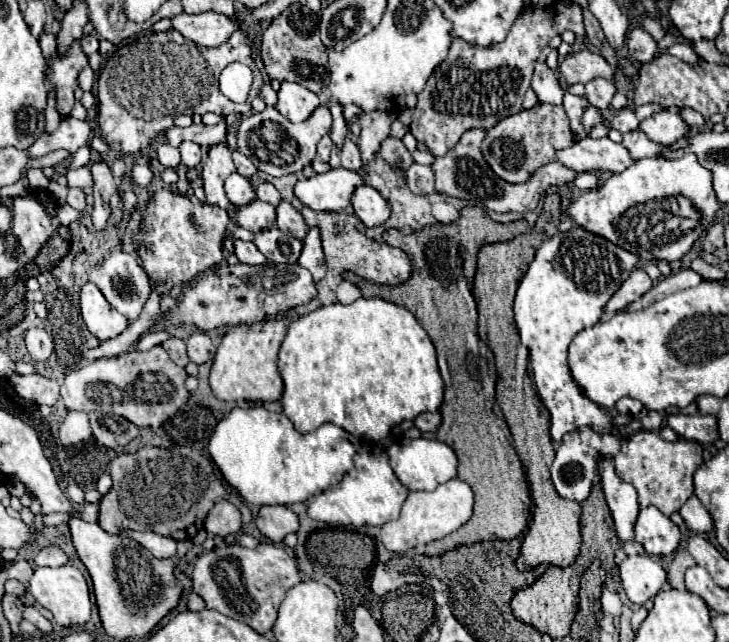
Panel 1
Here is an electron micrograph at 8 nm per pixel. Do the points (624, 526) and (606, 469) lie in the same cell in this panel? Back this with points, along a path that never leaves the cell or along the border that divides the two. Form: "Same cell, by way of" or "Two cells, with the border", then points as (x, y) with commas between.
Same cell, by way of (622, 520), (613, 504)

